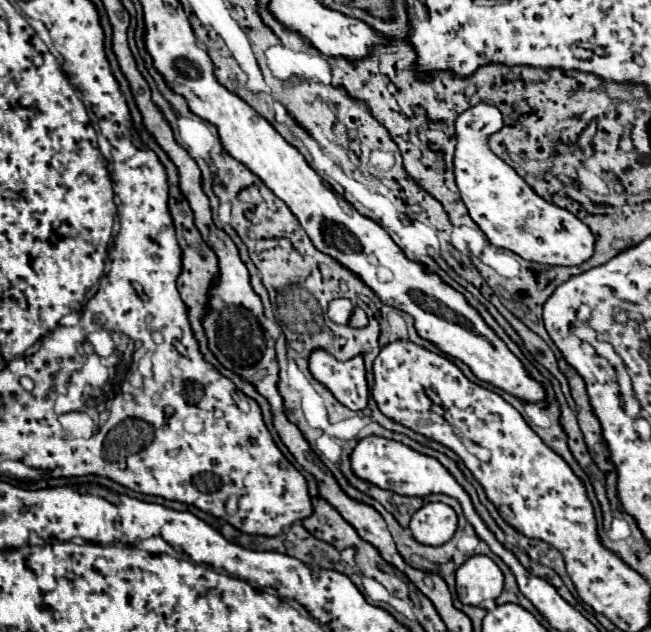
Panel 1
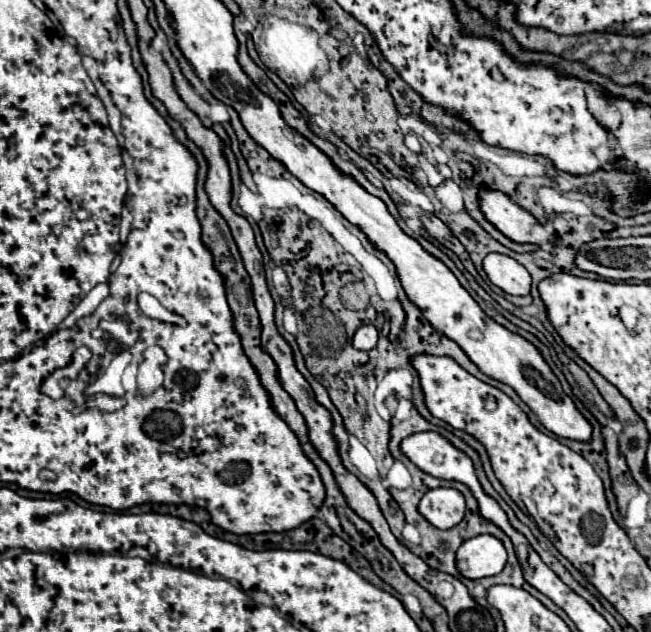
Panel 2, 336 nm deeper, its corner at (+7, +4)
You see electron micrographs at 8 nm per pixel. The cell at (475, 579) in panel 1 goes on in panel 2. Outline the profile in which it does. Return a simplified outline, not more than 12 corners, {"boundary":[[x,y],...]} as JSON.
{"boundary":[[489,534],[457,550],[457,568],[471,580],[499,574],[507,550]]}

